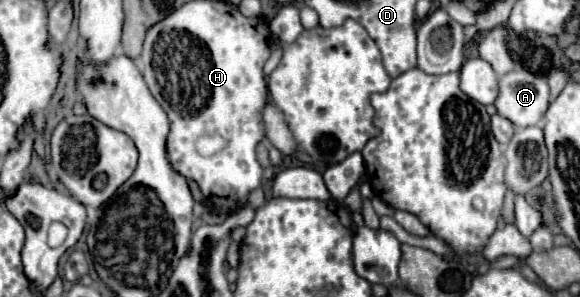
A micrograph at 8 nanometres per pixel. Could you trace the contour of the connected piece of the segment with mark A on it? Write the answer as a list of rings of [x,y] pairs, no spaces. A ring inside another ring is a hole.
[[[516,70],[504,74],[500,80],[500,94],[494,102],[498,114],[512,120],[518,128],[542,124],[542,114],[550,104],[550,88],[544,78]]]

